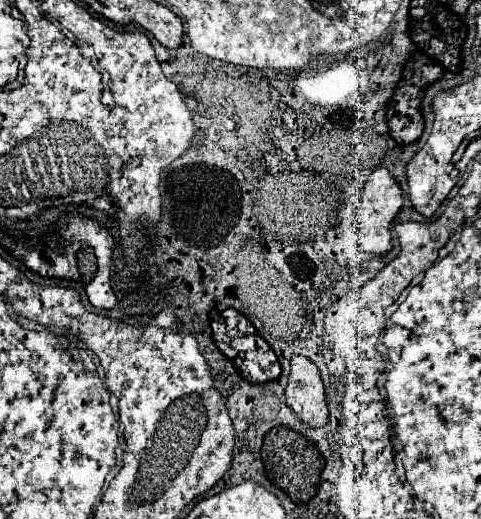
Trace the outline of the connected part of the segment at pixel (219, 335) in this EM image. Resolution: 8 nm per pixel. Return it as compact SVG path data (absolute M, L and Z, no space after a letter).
M213 308L209 312L211 316L211 328L213 328L213 340L221 348L221 352L233 360L233 364L239 368L239 372L249 380L249 382L267 382L275 380L281 372L281 366L277 364L277 356L271 350L271 346L265 342L265 338L255 330L255 326L249 322L247 316L243 316L239 310L229 308L221 312L219 308Z

